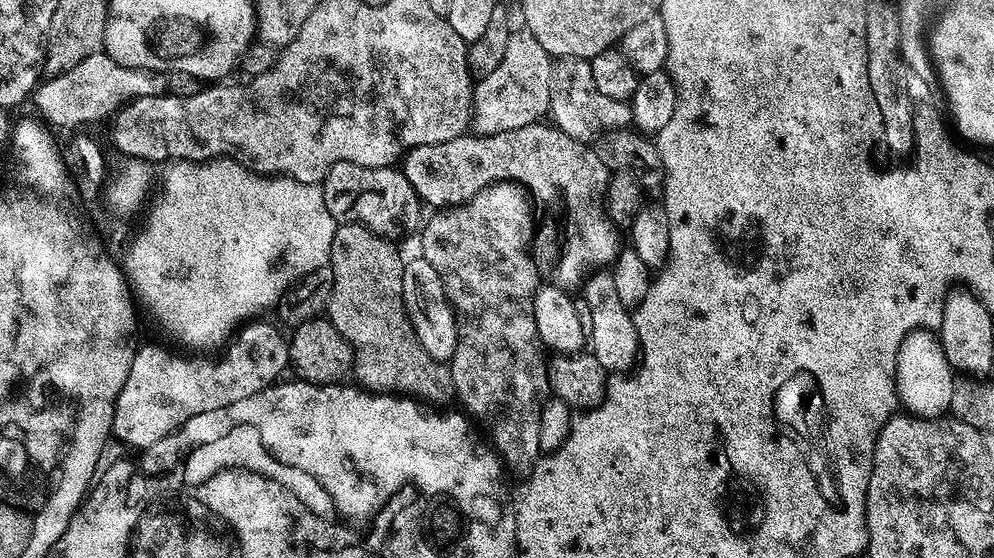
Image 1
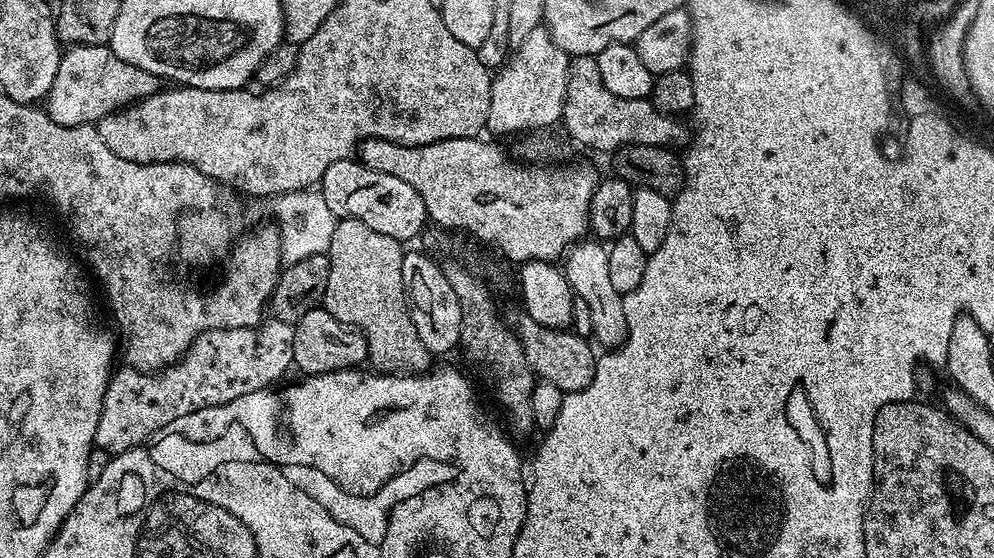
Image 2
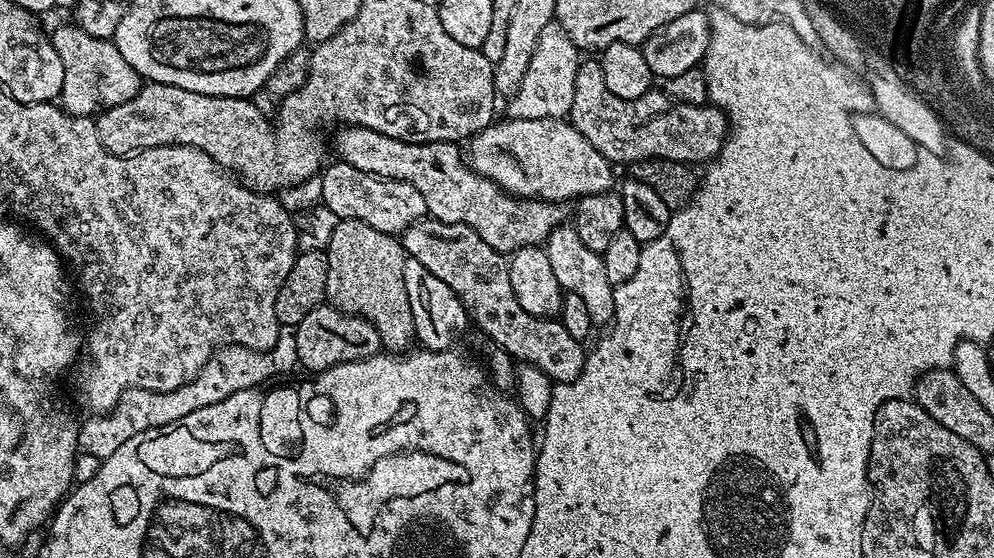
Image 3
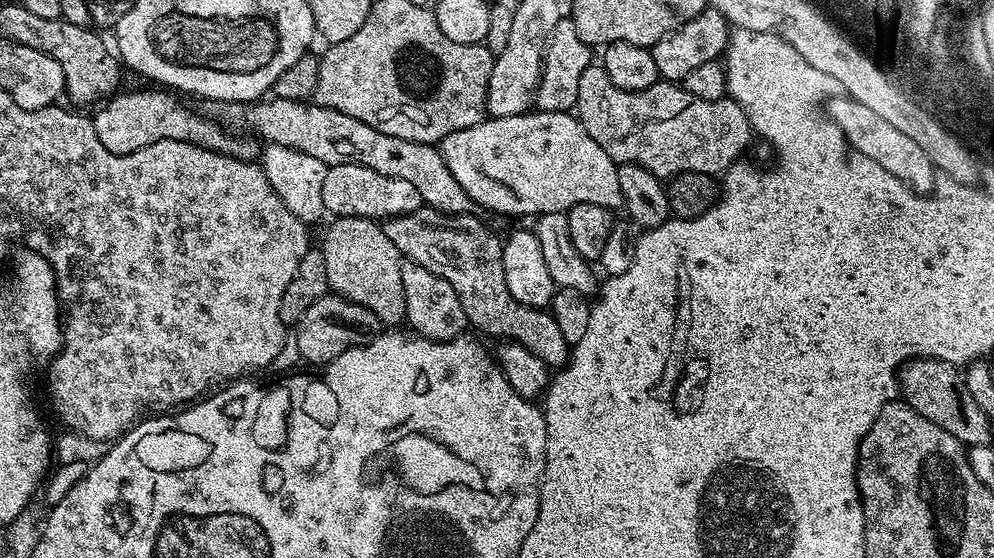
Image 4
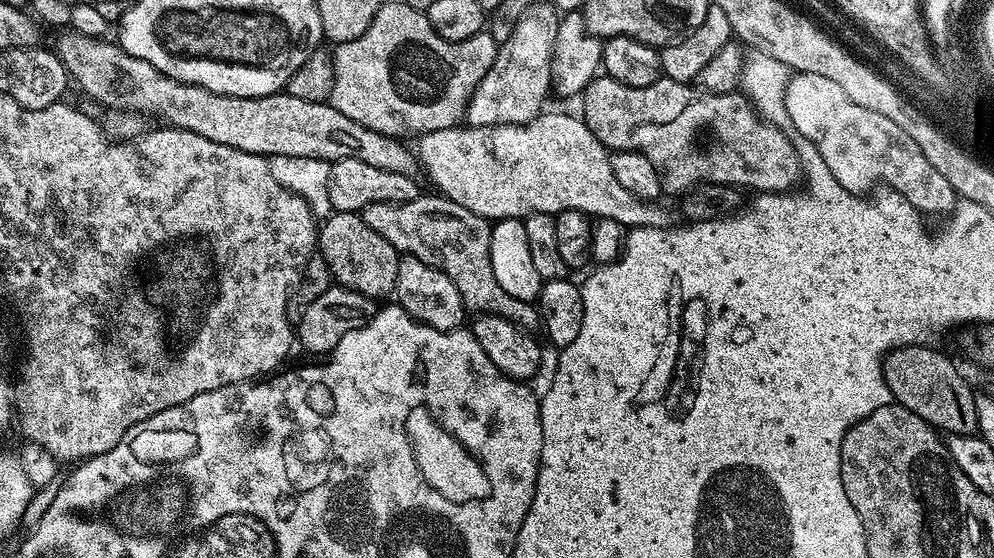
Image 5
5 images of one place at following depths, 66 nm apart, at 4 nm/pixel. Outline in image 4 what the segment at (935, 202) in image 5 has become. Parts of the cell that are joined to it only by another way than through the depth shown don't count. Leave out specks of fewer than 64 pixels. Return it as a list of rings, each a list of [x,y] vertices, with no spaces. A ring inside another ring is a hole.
[[[844,94],[836,95],[833,95],[827,101],[826,112],[830,119],[842,130],[849,149],[853,153],[878,162],[878,166],[882,166],[882,170],[894,174],[899,180],[903,180],[908,187],[915,188],[921,194],[927,193],[934,184],[934,179],[932,180],[934,167],[921,146],[918,146],[918,143],[914,142],[909,135],[902,134],[897,127],[890,126],[885,119],[874,114],[869,107],[854,99],[849,99]]]

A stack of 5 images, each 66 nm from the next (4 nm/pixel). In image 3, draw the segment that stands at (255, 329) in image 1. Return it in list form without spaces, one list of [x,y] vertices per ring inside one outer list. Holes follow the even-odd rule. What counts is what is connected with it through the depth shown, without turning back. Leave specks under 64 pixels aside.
[[[281,325],[278,342],[268,351],[250,350],[249,347],[228,345],[217,349],[207,360],[206,365],[190,382],[183,384],[178,390],[150,391],[141,388],[128,388],[122,393],[111,412],[104,415],[90,416],[77,429],[76,445],[80,452],[93,454],[104,459],[114,454],[124,442],[134,438],[146,430],[172,425],[186,414],[194,414],[194,410],[202,410],[202,406],[214,406],[214,402],[222,402],[222,398],[230,398],[241,390],[261,387],[292,368],[296,368],[297,336],[293,325]]]

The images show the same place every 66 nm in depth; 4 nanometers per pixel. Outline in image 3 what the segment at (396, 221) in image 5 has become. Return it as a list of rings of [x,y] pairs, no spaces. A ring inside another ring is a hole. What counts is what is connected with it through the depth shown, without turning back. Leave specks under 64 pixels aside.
[[[425,218],[416,224],[411,224],[405,230],[402,234],[402,243],[405,253],[411,259],[422,262],[422,266],[426,266],[430,274],[442,278],[442,282],[446,282],[446,286],[454,290],[454,294],[467,310],[471,323],[475,327],[477,324],[493,340],[492,344],[497,349],[504,349],[521,364],[538,366],[538,370],[542,370],[542,374],[546,374],[556,384],[565,384],[582,374],[586,355],[585,345],[579,340],[570,338],[566,326],[562,326],[558,318],[535,316],[526,314],[526,310],[522,310],[518,298],[514,298],[514,286],[510,286],[510,270],[505,253],[494,250],[494,246],[489,246],[484,239],[478,238],[478,234],[470,230],[470,226]]]

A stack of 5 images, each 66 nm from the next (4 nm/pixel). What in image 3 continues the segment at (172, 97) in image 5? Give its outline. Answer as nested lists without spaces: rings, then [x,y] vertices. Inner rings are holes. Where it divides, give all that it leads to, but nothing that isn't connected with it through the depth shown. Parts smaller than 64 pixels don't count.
[[[353,124],[337,127],[335,132],[336,141],[330,144],[330,148],[336,151],[335,159],[339,163],[354,166],[354,170],[362,170],[362,174],[410,182],[410,186],[414,186],[414,190],[418,190],[426,201],[431,219],[470,226],[478,238],[484,239],[499,252],[511,254],[520,248],[543,245],[550,233],[565,223],[563,203],[512,196],[492,180],[478,175],[466,163],[455,143],[447,140],[429,144],[406,142]]]

